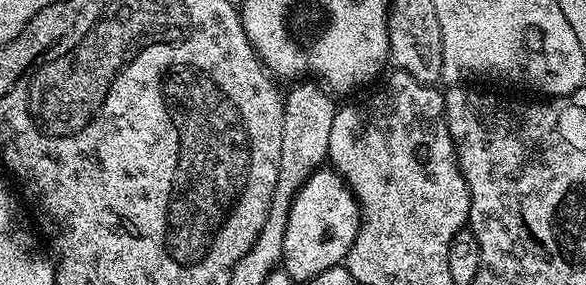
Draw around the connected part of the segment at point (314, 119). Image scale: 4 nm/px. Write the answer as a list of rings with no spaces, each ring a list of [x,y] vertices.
[[[300,80],[292,91],[287,91],[284,98],[284,127],[282,128],[282,160],[278,168],[278,184],[274,188],[274,196],[270,204],[270,212],[266,216],[266,224],[258,234],[260,242],[260,262],[273,262],[281,265],[284,257],[284,241],[286,240],[286,224],[292,201],[299,194],[301,186],[315,170],[325,165],[330,144],[330,128],[334,124],[334,116],[338,102],[331,98],[323,85],[312,80]]]

